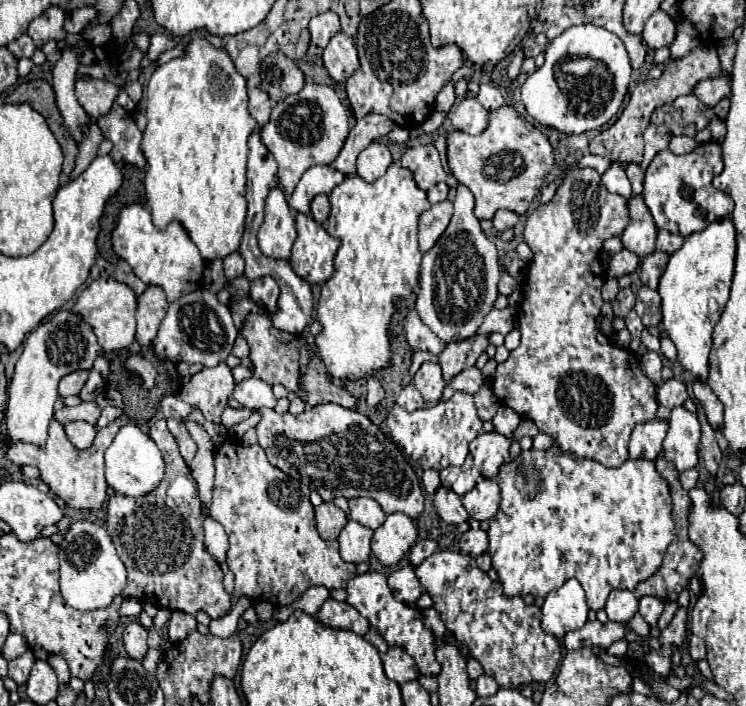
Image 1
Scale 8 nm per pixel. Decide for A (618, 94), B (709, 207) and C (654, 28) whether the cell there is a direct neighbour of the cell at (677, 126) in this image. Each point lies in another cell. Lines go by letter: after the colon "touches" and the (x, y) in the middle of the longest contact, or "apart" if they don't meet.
A: apart
B: touches (653, 158)
C: apart

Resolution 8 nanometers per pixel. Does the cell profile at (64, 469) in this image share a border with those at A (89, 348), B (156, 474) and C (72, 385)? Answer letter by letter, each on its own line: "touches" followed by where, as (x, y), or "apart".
A: touches (32, 443)
B: touches (102, 456)
C: apart

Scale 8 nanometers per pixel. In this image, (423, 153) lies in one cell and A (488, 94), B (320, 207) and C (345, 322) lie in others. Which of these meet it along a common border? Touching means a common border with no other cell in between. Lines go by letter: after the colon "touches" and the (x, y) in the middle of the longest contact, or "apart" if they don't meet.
A: apart
B: apart
C: touches (412, 178)

